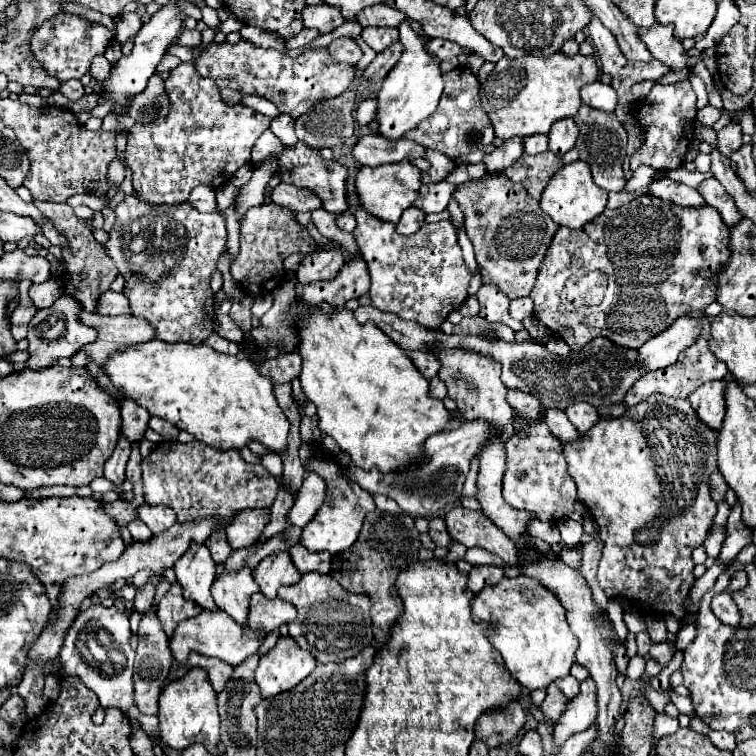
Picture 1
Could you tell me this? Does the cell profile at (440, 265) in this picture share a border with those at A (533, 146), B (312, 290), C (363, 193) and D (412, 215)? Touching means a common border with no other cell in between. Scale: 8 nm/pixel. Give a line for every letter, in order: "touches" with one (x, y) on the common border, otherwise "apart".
A: apart
B: touches (366, 270)
C: touches (376, 216)
D: touches (409, 234)

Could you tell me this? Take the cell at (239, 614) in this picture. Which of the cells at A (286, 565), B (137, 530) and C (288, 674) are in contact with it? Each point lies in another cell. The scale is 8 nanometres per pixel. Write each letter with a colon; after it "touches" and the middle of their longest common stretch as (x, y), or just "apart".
A: touches (255, 580)
B: apart
C: apart

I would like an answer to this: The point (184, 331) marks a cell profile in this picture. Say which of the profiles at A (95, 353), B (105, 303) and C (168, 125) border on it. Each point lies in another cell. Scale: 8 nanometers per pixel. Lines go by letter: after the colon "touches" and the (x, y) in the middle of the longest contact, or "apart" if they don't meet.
A: touches (148, 321)
B: touches (128, 301)
C: touches (158, 204)

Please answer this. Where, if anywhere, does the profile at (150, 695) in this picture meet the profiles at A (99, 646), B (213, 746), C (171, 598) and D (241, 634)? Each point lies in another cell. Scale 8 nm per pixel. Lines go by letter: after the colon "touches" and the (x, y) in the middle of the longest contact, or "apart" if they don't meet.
A: touches (132, 684)
B: touches (158, 699)
C: touches (160, 624)
D: touches (169, 649)

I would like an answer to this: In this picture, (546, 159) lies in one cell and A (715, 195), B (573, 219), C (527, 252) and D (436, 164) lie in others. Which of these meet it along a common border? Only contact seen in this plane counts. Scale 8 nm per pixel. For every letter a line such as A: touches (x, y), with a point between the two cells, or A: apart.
A: apart
B: touches (549, 181)
C: touches (520, 185)
D: apart

